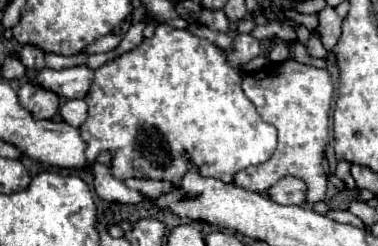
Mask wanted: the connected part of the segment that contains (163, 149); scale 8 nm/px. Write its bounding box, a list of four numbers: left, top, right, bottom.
[80,25,276,203]

